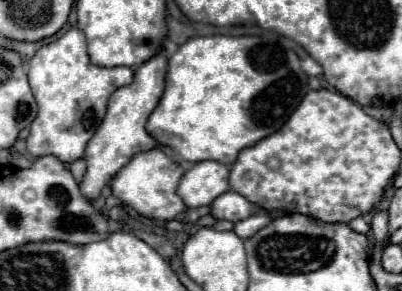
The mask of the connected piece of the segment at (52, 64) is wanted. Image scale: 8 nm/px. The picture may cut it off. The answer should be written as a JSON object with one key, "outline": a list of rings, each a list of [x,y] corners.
{"outline":[[[75,26],[51,44],[41,46],[29,64],[29,84],[35,94],[39,114],[33,120],[25,140],[27,152],[35,158],[51,154],[67,164],[79,160],[85,152],[85,144],[105,116],[107,100],[117,88],[115,78],[121,78],[121,86],[133,82],[133,68],[103,68],[91,64],[85,46],[85,34]]]}

